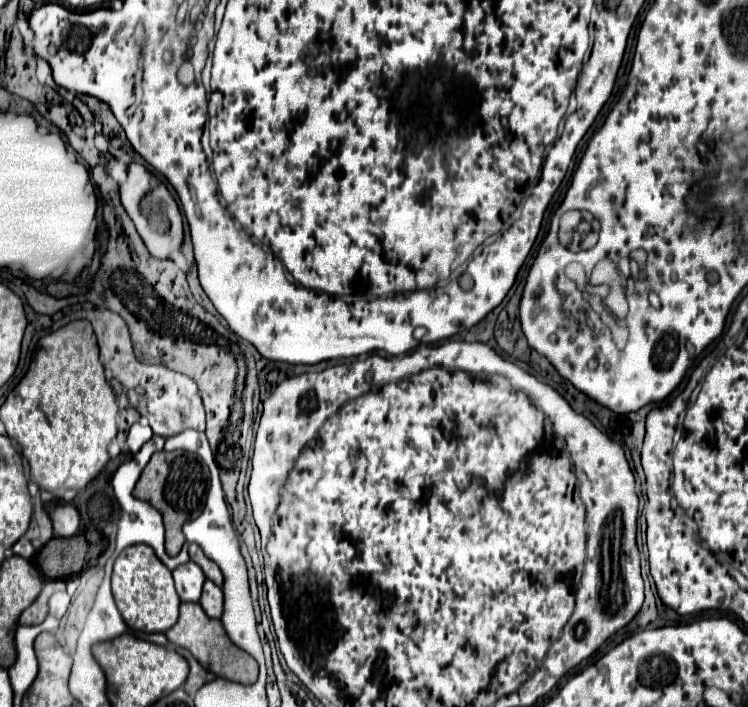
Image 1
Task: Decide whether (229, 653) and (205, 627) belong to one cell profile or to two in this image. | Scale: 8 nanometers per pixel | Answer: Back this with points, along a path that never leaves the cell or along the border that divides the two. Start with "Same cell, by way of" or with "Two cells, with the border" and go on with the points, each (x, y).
Same cell, by way of (217, 640)

